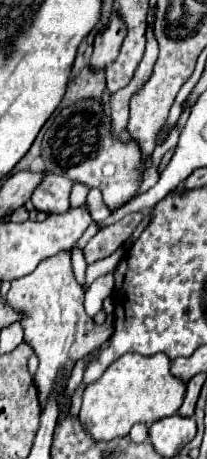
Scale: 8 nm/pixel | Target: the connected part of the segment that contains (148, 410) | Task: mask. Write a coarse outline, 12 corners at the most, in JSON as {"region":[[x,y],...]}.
{"region":[[124,354],[86,386],[96,440],[176,414],[186,384],[166,354]]}

